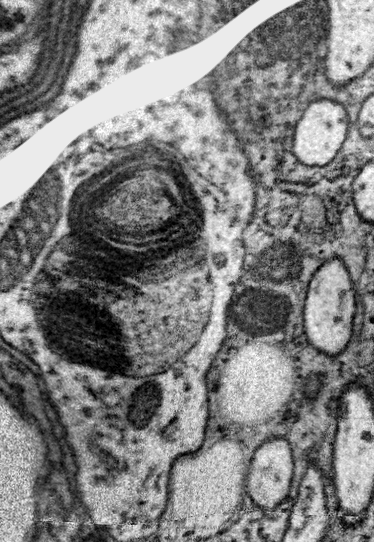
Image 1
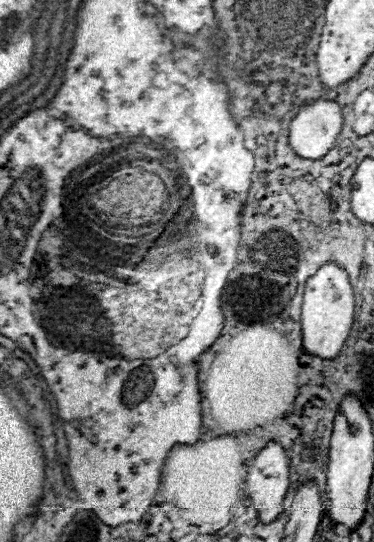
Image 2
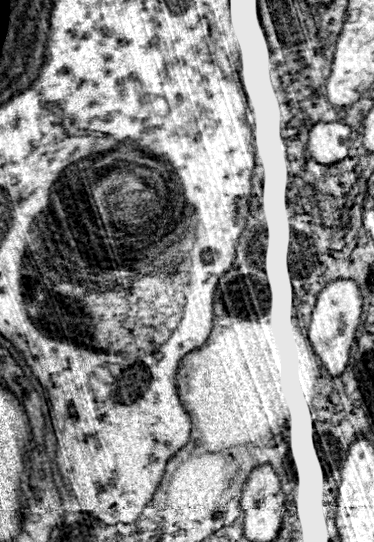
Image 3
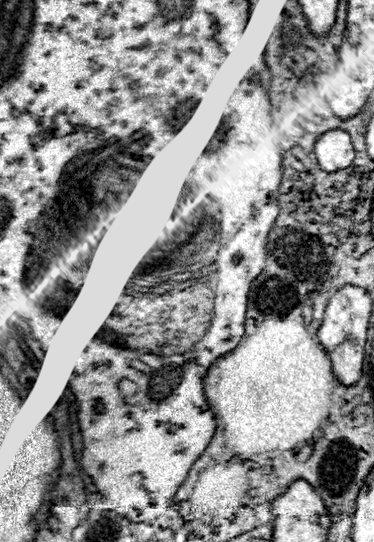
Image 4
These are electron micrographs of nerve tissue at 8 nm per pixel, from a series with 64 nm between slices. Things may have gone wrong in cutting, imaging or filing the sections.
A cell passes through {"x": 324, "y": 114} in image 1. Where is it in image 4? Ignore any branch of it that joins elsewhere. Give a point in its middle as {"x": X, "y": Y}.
{"x": 334, "y": 149}

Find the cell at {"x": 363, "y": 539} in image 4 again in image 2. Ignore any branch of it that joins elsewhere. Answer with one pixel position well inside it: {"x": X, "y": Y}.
{"x": 351, "y": 458}

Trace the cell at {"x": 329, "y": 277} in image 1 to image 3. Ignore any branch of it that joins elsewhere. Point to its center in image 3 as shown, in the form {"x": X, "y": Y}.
{"x": 332, "y": 326}

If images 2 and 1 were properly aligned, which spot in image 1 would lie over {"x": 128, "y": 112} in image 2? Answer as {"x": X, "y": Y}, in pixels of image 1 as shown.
{"x": 136, "y": 124}

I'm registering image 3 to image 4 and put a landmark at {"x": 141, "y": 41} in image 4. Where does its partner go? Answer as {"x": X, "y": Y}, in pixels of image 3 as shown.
{"x": 147, "y": 40}

